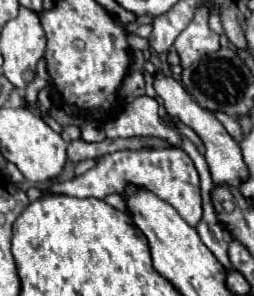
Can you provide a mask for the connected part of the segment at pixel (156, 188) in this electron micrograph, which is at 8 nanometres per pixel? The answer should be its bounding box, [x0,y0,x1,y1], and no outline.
[41,148,201,226]

